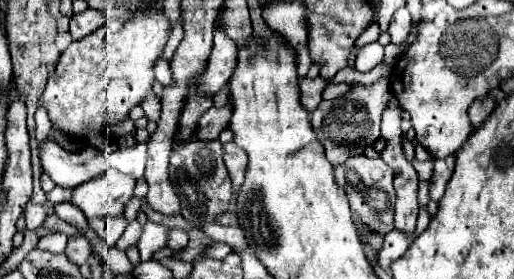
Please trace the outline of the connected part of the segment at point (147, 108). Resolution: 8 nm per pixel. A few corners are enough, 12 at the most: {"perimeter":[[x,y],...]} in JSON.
{"perimeter":[[148,92],[142,106],[146,118],[158,120],[160,98]]}

